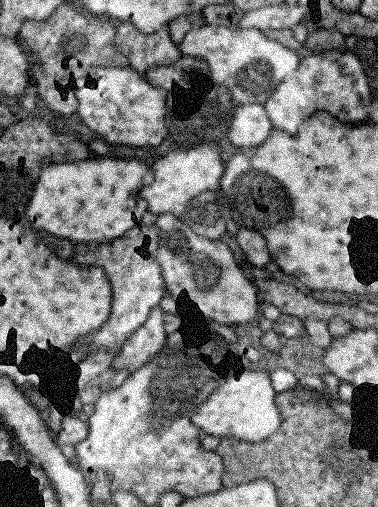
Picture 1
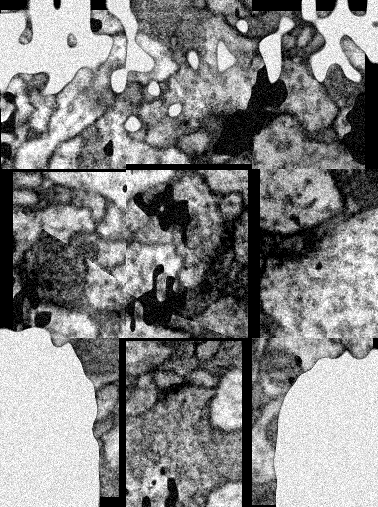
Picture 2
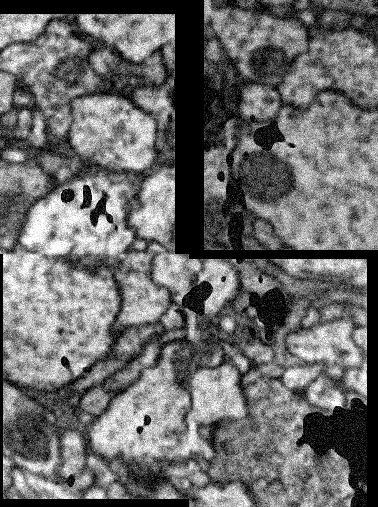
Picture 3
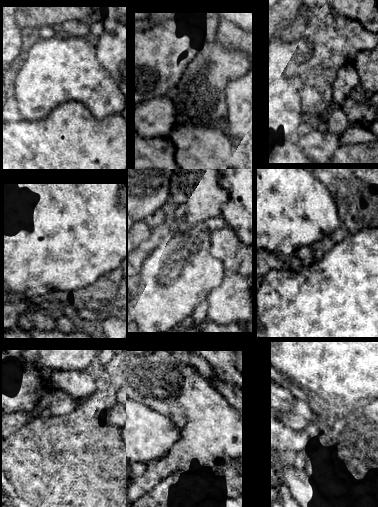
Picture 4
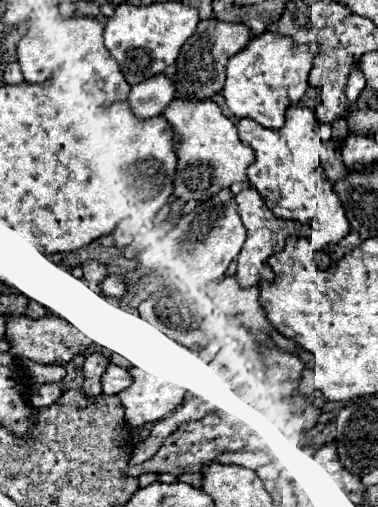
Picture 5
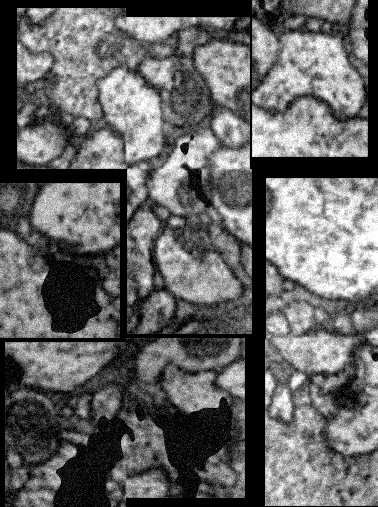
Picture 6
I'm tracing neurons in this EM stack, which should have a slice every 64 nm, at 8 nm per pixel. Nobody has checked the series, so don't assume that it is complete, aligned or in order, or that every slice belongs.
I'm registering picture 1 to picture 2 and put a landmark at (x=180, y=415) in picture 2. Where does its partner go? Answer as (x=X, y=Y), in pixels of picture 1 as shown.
(x=300, y=419)

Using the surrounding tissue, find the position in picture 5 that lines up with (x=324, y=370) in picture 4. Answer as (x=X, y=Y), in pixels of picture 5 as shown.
(x=329, y=364)

